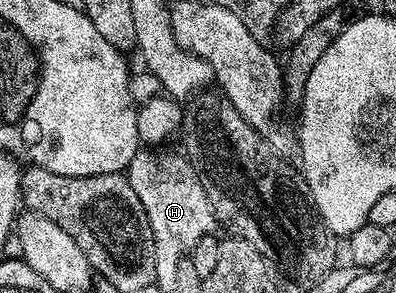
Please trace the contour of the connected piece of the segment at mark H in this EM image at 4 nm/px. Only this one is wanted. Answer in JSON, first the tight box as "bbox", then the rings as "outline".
{"bbox":[124,147,216,270],"outline":[[[143,147],[124,170],[126,180],[136,190],[136,198],[140,202],[142,211],[146,213],[148,236],[152,241],[152,256],[159,269],[173,270],[184,258],[184,253],[193,248],[200,238],[211,235],[215,231],[216,221],[214,211],[208,202],[208,194],[204,194],[204,186],[200,186],[198,175],[190,166],[185,155],[177,156],[174,152],[157,152],[157,147]]]}

